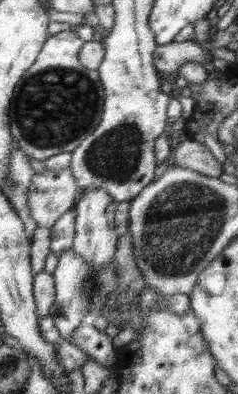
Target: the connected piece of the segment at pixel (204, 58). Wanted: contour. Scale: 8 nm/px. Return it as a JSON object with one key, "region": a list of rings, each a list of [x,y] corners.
{"region":[[[187,40],[183,42],[171,42],[157,45],[153,51],[153,62],[159,74],[179,74],[179,67],[187,61],[197,61],[197,63],[207,66],[208,69],[212,68],[212,55],[209,50],[206,50],[201,45]]]}

